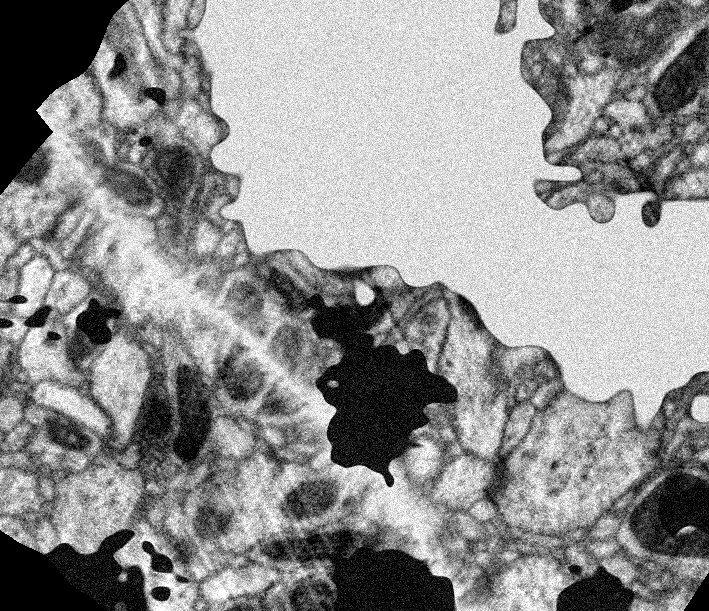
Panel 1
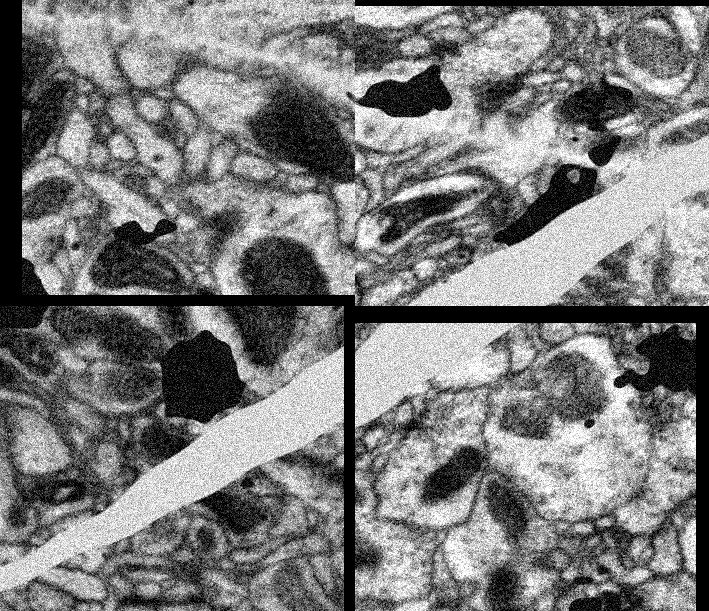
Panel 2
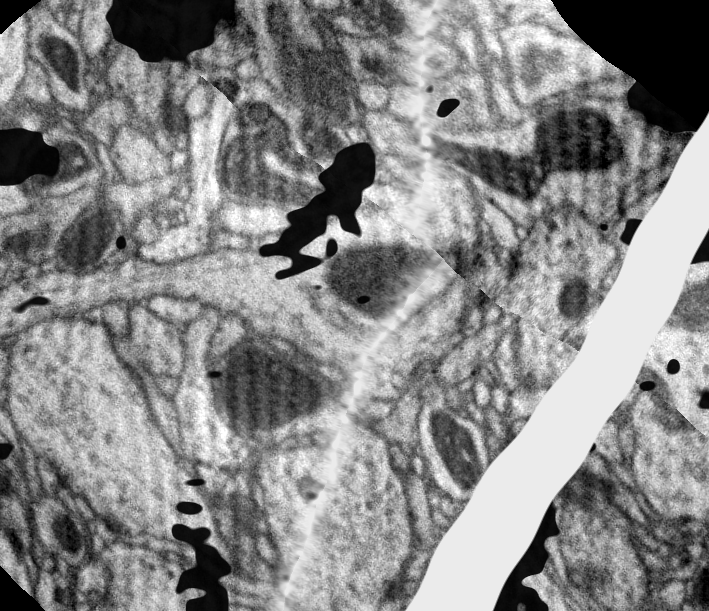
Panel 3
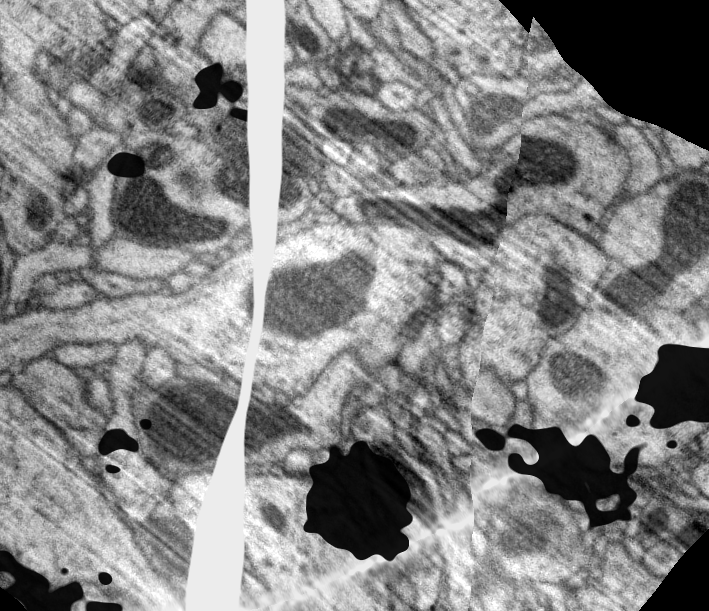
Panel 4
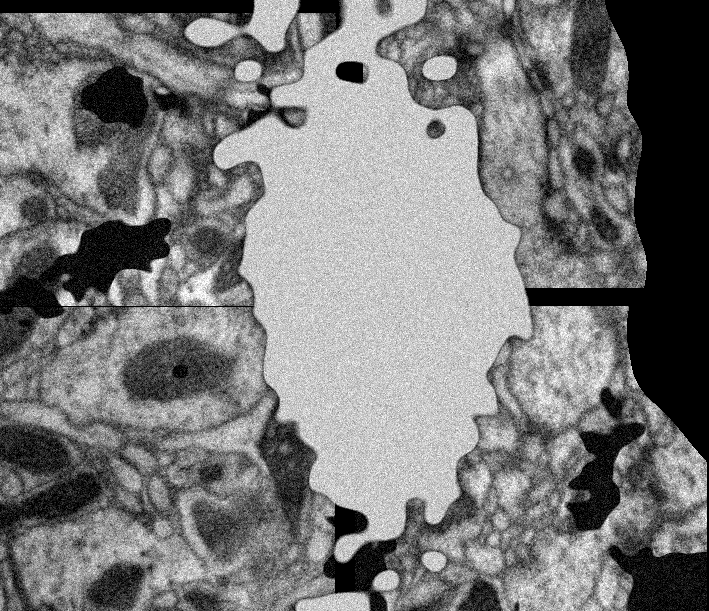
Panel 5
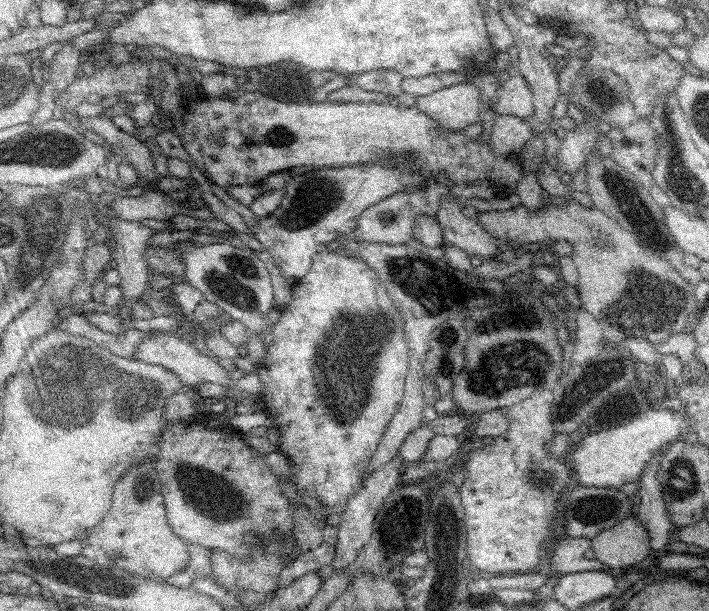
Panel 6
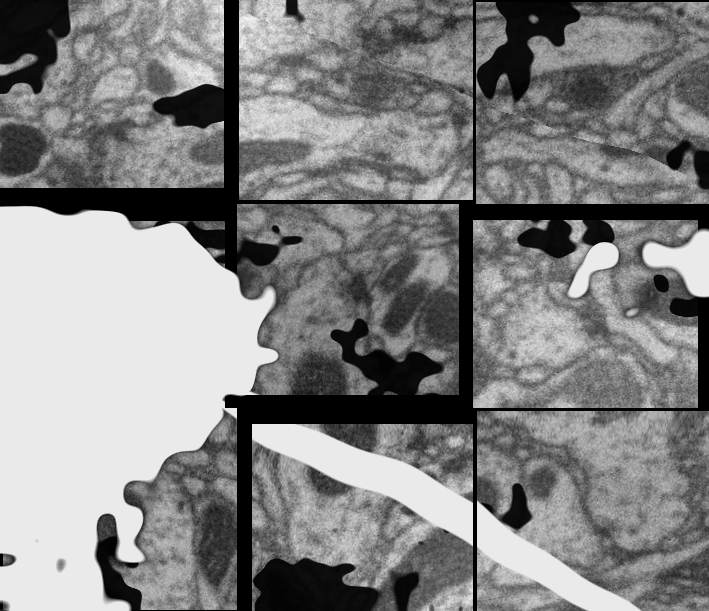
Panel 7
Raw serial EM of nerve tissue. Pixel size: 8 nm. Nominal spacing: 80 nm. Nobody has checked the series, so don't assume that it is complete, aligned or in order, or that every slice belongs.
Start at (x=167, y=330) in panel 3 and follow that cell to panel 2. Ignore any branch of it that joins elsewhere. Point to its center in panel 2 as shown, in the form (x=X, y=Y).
(x=153, y=67)

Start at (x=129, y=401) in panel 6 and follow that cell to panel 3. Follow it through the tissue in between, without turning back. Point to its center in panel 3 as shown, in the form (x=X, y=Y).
(x=685, y=406)

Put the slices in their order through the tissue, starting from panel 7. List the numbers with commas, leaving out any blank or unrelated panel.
7, 5, 6, 1, 2, 4, 3

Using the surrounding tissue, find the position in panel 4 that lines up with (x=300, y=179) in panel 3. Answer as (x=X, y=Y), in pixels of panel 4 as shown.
(x=208, y=219)

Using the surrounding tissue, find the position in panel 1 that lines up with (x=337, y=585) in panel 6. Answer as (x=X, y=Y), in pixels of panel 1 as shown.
(x=154, y=76)

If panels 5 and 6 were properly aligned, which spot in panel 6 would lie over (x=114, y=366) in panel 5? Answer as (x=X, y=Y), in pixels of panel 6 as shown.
(x=329, y=438)

